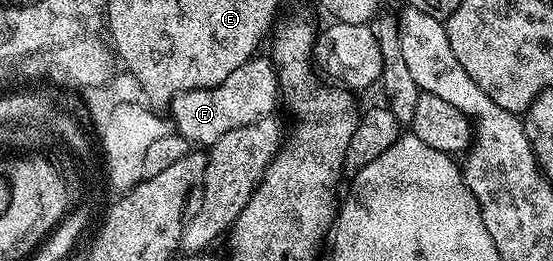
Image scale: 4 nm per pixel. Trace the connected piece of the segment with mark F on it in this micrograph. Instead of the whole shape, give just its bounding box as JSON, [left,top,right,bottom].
[170,56,281,148]

